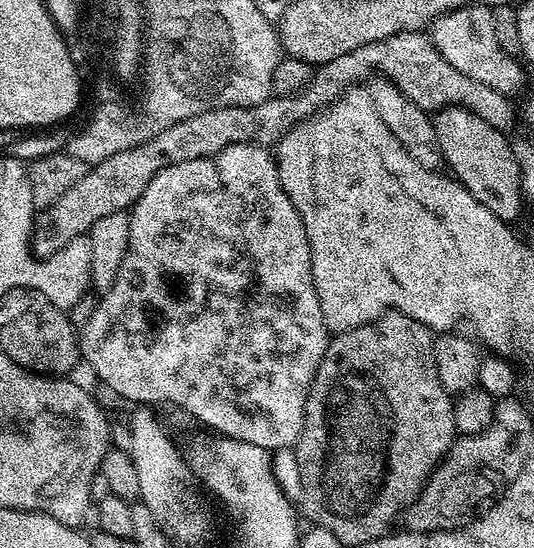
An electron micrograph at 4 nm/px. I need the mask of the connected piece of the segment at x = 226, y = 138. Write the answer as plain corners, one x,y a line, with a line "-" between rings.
425,32
397,33
383,41
356,47
356,51
340,55
340,59
317,66
309,85
296,95
271,95
264,103
256,103
252,107
216,107
212,111
200,111
200,115
192,115
192,119
180,119
180,123
164,127
164,131
152,135
152,139
136,147
108,155
108,159
99,165
87,168
80,183
64,191
56,203
35,216
32,234
34,256
41,259
56,255
56,251
64,248
69,241
86,237
96,219
127,212
138,202
144,187
148,187
148,183
152,183
154,176
164,167
188,163
188,159
211,157
224,151
224,147
233,145
277,146
288,131
309,117
315,117
347,89
355,83
365,82
375,71
396,83
396,87
400,87
400,91
404,91
404,95
408,95
408,99
412,99
412,103
421,109
437,111
447,109
449,105
462,105
480,115
484,123
492,123
492,127
497,129
510,131
514,125
514,105
510,102
513,100
507,94
492,91
492,87
469,75
460,75
460,71
456,71
456,67
452,67
452,63
448,63
440,51
436,51
433,39

